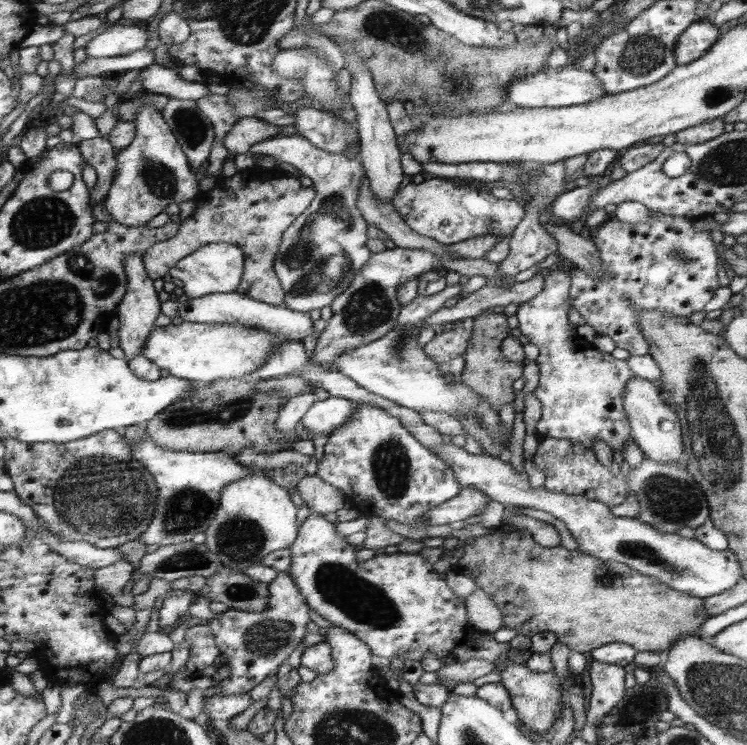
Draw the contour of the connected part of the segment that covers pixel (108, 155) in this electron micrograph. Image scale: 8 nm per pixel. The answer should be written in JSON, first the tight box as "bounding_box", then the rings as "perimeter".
{"bounding_box":[76,134,117,206],"perimeter":[[[102,134],[91,140],[84,140],[76,146],[82,158],[86,158],[88,165],[94,167],[97,172],[97,183],[90,196],[90,202],[95,206],[105,200],[115,179],[117,169],[116,160],[114,160],[115,149]]]}

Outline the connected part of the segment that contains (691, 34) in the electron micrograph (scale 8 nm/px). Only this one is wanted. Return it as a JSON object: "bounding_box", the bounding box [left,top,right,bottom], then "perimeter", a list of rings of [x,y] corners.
{"bounding_box":[676,18,721,65],"perimeter":[[[711,18],[710,22],[698,20],[688,26],[676,44],[677,64],[687,65],[704,56],[715,43],[717,37],[721,36],[718,29],[719,27],[713,23]]]}

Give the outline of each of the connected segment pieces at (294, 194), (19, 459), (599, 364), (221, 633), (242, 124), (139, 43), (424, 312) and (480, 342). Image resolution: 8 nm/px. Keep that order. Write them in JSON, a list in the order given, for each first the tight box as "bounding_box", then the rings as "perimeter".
[{"bounding_box":[142,175,315,305],"perimeter":[[[245,175],[240,182],[222,178],[213,189],[194,198],[196,211],[188,221],[180,224],[179,234],[155,242],[146,250],[142,257],[147,274],[153,279],[162,279],[179,261],[201,246],[226,242],[239,246],[245,254],[241,283],[235,291],[259,299],[260,302],[282,305],[286,291],[274,267],[279,246],[283,242],[284,232],[308,210],[315,196],[313,187],[304,187],[295,176],[253,180]]]},{"bounding_box":[3,430,158,548],"perimeter":[[[115,430],[78,441],[56,444],[55,442],[22,442],[15,438],[3,440],[5,446],[4,472],[13,480],[13,491],[24,504],[33,508],[43,525],[63,540],[80,540],[91,545],[110,548],[136,540],[151,524],[155,516],[158,485],[152,474],[138,459],[132,456],[131,448],[123,434]]]},{"bounding_box":[516,267,635,450],"perimeter":[[[555,267],[549,269],[541,269],[539,274],[545,278],[545,284],[539,293],[532,298],[532,300],[528,300],[528,302],[520,303],[519,307],[516,309],[516,318],[518,318],[518,328],[522,334],[525,334],[532,344],[535,344],[539,348],[540,356],[536,358],[536,363],[539,367],[539,383],[538,387],[536,387],[535,395],[538,400],[540,400],[542,404],[542,412],[541,418],[536,424],[538,435],[541,438],[567,438],[570,442],[577,442],[582,446],[586,446],[587,448],[593,449],[594,439],[599,438],[600,440],[604,440],[608,446],[610,446],[611,450],[623,450],[624,444],[633,438],[631,430],[630,419],[628,418],[626,408],[623,406],[623,401],[626,400],[626,392],[627,392],[627,384],[632,378],[635,377],[635,371],[633,371],[628,364],[627,360],[616,360],[616,358],[612,357],[612,354],[602,354],[602,352],[590,352],[590,344],[584,338],[580,338],[575,330],[570,329],[570,321],[568,321],[568,310],[571,308],[569,292],[571,289],[571,279],[572,276],[564,271],[559,271]]]},{"bounding_box":[207,571,310,696],"perimeter":[[[286,571],[279,573],[276,580],[268,584],[268,594],[270,599],[264,611],[248,613],[228,608],[226,612],[218,614],[217,618],[208,621],[207,626],[215,636],[221,655],[228,658],[224,665],[232,668],[230,676],[218,683],[222,690],[216,696],[250,692],[270,672],[276,673],[280,664],[290,656],[290,652],[302,642],[306,634],[306,624],[310,622],[310,604],[296,587],[295,580]]]},{"bounding_box":[221,118,280,155],"perimeter":[[[241,118],[221,140],[224,148],[234,155],[248,154],[248,150],[262,140],[277,137],[280,127],[262,122],[260,118]]]},{"bounding_box":[86,21,148,58],"perimeter":[[[120,21],[88,41],[86,54],[94,58],[124,56],[132,51],[142,50],[146,42],[148,42],[146,27]]]},{"bounding_box":[397,285,463,325],"perimeter":[[[460,285],[448,286],[442,293],[414,297],[414,300],[411,300],[408,304],[401,305],[397,324],[418,325],[421,320],[440,310],[446,300],[454,298],[454,296],[461,296],[463,288]]]},{"bounding_box":[461,309,525,411],"perimeter":[[[492,309],[483,310],[473,318],[473,333],[468,343],[466,353],[462,356],[466,366],[461,373],[461,382],[467,384],[473,391],[476,391],[490,406],[500,411],[501,407],[510,403],[514,406],[514,398],[517,391],[512,388],[512,383],[522,376],[525,364],[523,362],[510,362],[502,355],[500,345],[509,335],[507,316],[504,313],[496,313]]]}]

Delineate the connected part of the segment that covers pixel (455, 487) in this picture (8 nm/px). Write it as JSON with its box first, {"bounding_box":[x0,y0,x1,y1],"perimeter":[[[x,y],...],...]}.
{"bounding_box":[315,403,462,529],"perimeter":[[[357,403],[347,423],[328,434],[324,455],[317,463],[315,475],[341,490],[350,503],[366,516],[379,515],[383,519],[390,518],[410,528],[421,529],[428,526],[429,524],[421,523],[424,514],[462,492],[462,484],[456,478],[455,471],[444,459],[428,450],[399,418],[383,407],[370,403]]]}

